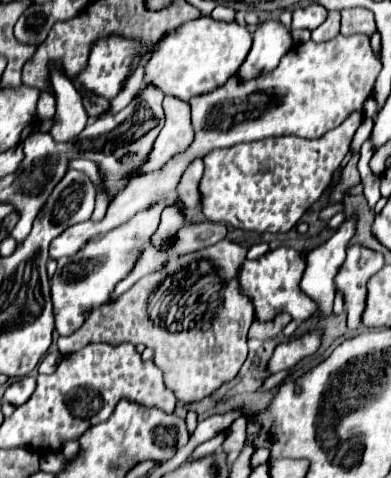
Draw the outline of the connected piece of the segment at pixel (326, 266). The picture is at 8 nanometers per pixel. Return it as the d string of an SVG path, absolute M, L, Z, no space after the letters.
M356 215L346 219L336 233L320 247L308 253L308 267L302 277L302 291L310 295L318 305L322 315L332 313L332 301L334 301L334 275L338 273L338 265L342 259L346 259L346 245L356 233Z

